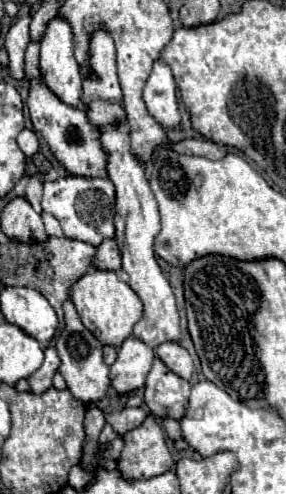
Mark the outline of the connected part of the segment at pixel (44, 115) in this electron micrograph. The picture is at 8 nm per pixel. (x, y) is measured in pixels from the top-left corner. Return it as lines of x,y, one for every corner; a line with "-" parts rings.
29,42
25,50
25,74
31,80
31,92
27,98
29,116
33,122
33,128
43,134
47,144
51,146
55,158
67,168
67,172
75,176
99,176
107,178
107,154
101,150
99,144
99,132
93,128
85,116
83,110
77,110
75,106
65,106
41,80
39,72
39,42

